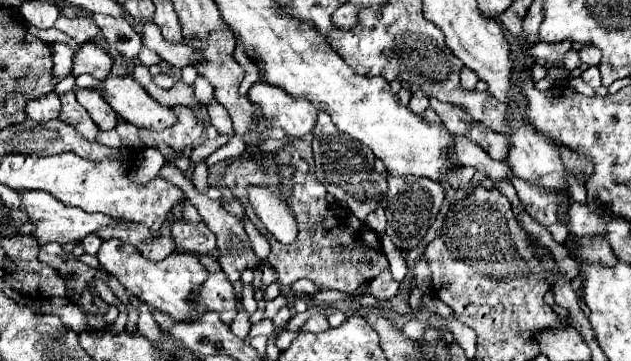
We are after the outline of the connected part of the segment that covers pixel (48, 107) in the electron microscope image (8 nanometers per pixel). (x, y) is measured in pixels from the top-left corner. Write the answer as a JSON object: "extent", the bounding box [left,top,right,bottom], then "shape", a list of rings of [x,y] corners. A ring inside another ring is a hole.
{"extent":[25,93,61,123],"shape":[[[49,93],[49,95],[33,99],[33,101],[27,101],[27,105],[25,105],[27,117],[37,121],[37,123],[57,119],[59,111],[61,111],[61,101],[59,101],[59,97],[55,93]]]}

